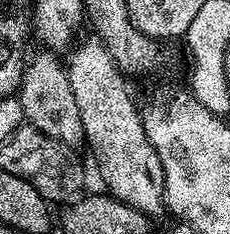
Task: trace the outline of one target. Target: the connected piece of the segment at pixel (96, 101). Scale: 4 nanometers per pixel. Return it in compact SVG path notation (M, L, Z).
M91 37L76 47L69 52L70 63L68 61L72 94L80 109L85 142L90 143L98 158L98 167L106 182L105 190L132 209L157 217L163 214L166 202L164 165L160 165L160 157L152 147L152 141L148 141L148 133L144 133L139 106L134 105L126 88L127 76L115 65L101 39Z

